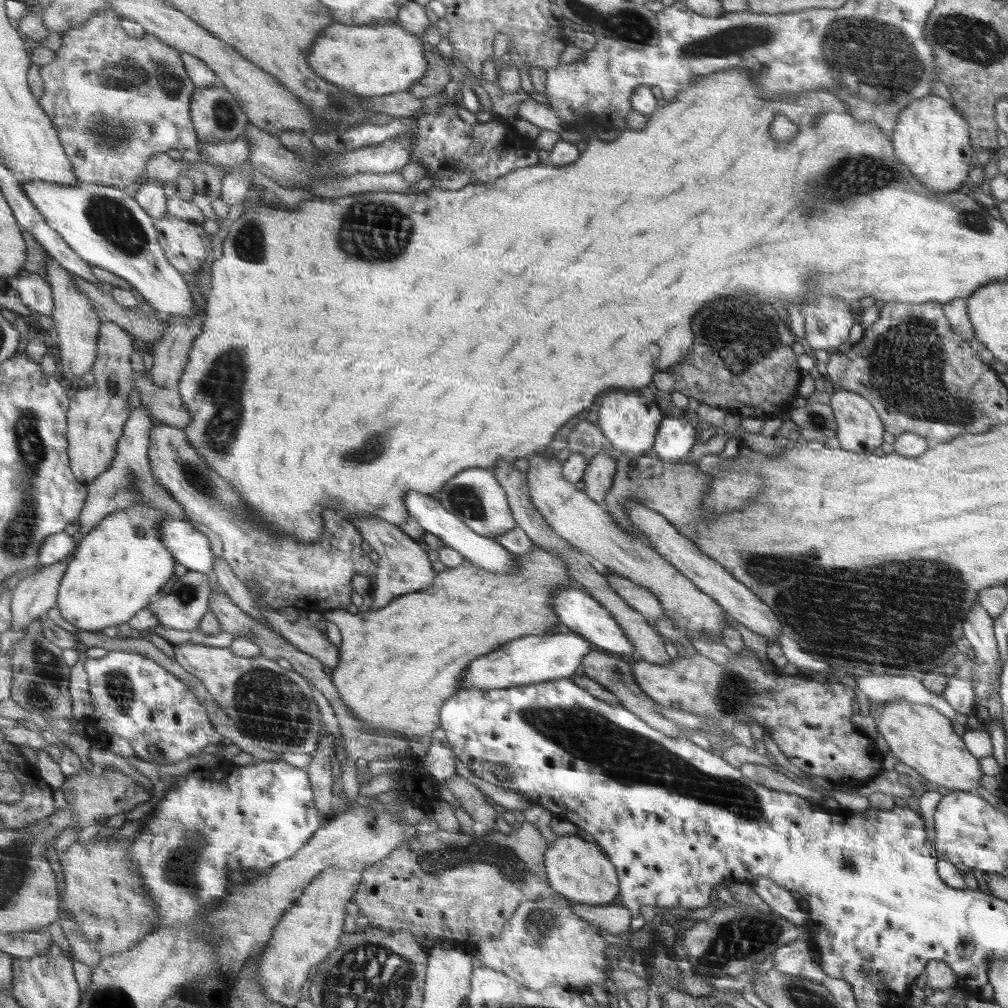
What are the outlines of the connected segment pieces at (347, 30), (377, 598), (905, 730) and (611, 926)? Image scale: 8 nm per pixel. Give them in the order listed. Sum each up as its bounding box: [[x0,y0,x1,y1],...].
[[310,21,428,98],[347,517,437,611],[870,698,984,793],[570,901,632,936]]

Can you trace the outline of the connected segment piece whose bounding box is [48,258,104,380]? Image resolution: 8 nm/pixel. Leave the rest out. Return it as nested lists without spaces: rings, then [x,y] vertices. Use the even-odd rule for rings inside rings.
[[[54,258],[48,260],[48,275],[50,275],[50,282],[55,294],[55,313],[50,320],[56,323],[59,333],[60,361],[64,366],[66,376],[80,380],[82,376],[92,373],[98,362],[100,332],[104,322],[100,318],[92,298],[78,288],[78,284],[70,276],[70,271]]]

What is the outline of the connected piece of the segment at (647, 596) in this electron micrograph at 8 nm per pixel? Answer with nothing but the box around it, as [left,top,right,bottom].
[601,569,668,620]

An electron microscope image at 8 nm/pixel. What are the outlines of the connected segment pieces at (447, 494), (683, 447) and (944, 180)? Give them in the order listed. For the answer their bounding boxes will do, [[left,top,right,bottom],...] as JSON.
[[435,467,519,538],[654,417,699,462],[891,94,972,192]]

